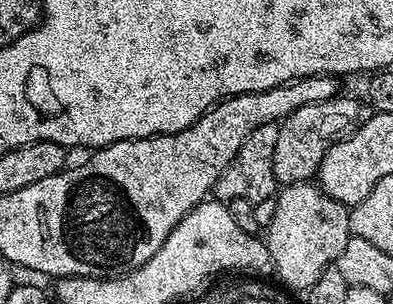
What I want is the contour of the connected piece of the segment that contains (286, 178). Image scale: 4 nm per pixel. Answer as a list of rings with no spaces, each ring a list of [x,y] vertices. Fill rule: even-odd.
[[[338,94],[332,96],[327,102],[299,106],[295,114],[280,121],[279,138],[275,138],[275,158],[273,159],[273,169],[278,185],[303,184],[316,177],[317,168],[323,162],[331,145],[346,140],[356,128],[361,127],[363,123],[362,101],[358,100],[353,96]]]

